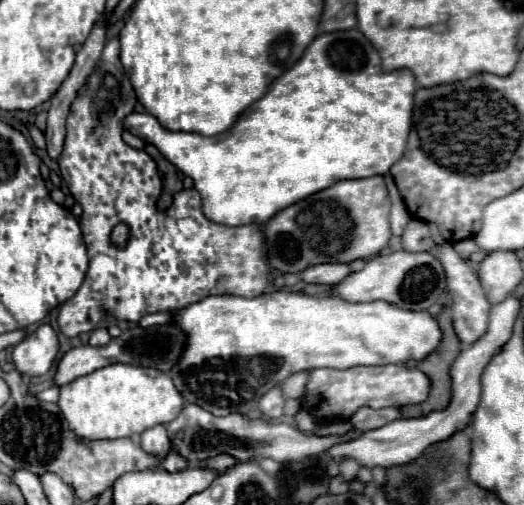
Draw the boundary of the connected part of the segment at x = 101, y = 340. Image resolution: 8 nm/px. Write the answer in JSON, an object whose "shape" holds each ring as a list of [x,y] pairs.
{"shape":[[[97,328],[89,336],[89,344],[91,346],[107,346],[109,342],[111,342],[111,338],[109,338],[109,334],[107,334],[105,328]]]}

